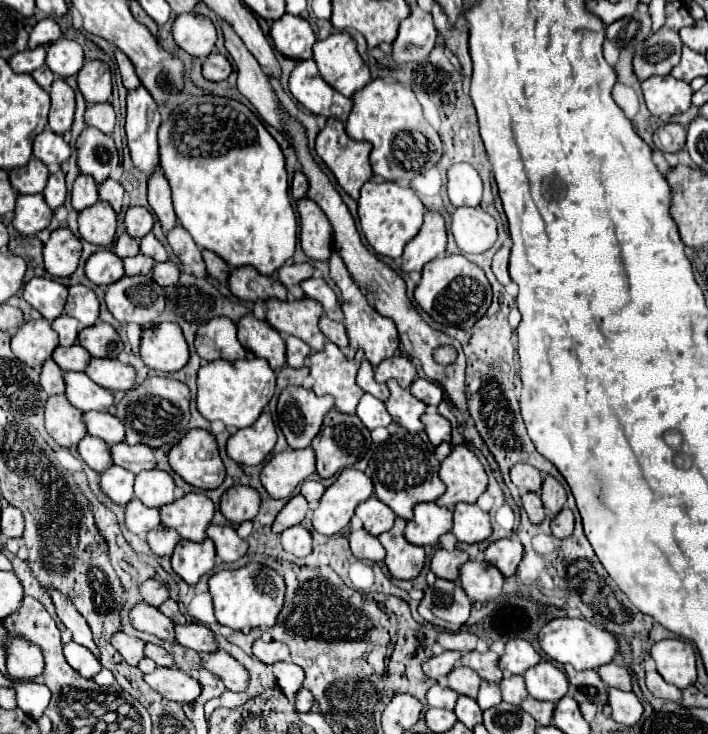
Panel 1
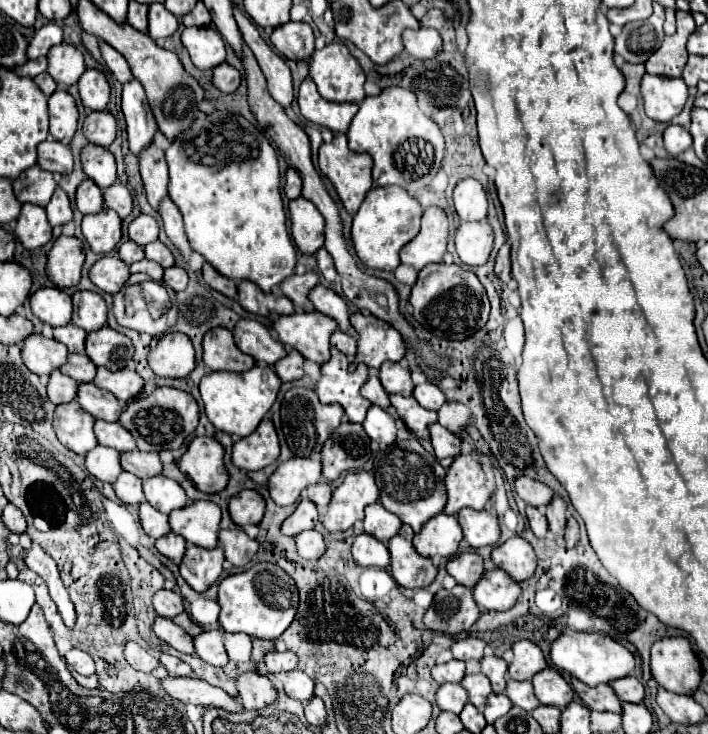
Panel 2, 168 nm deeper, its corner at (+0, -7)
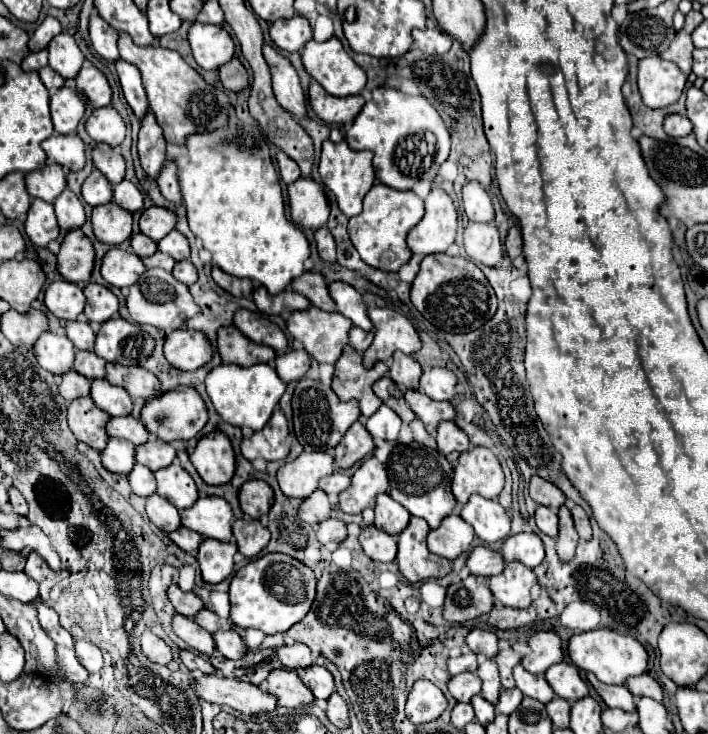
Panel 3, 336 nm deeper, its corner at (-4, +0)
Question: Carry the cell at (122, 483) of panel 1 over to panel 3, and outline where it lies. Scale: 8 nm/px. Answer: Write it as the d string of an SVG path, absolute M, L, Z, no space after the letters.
M136 464L132 468L132 472L128 474L128 482L130 482L130 488L136 496L150 496L156 492L156 486L154 486L154 474L150 470L146 470L146 466L142 464Z

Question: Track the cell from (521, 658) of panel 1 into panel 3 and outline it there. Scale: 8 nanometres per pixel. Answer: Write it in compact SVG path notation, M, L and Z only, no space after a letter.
M536 632L528 638L530 654L522 658L522 666L532 674L544 674L550 664L562 662L562 640L554 632Z

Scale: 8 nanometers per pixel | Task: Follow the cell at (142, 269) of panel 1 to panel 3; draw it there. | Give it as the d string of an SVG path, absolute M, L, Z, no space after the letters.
M156 252L156 254L148 256L148 258L144 258L142 262L144 262L146 268L154 268L154 266L158 266L158 268L164 268L166 272L172 272L172 266L176 264L170 256L166 256L166 254L162 254L162 252Z

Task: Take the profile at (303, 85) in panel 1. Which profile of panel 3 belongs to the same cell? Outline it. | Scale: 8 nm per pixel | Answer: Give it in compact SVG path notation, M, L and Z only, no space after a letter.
M316 80L310 82L308 102L314 114L326 124L352 124L364 106L362 96L346 96L346 98L332 96Z

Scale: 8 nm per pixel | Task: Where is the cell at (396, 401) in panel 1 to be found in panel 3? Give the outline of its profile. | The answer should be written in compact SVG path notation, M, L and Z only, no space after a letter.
M406 390L404 398L406 398L408 406L412 408L412 412L416 414L416 418L420 418L424 422L428 434L436 434L436 426L442 420L454 420L454 416L456 416L454 406L450 402L434 402L418 390Z

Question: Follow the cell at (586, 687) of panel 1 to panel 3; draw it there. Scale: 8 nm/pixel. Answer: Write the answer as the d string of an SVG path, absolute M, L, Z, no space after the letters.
M586 674L588 682L594 686L598 696L604 700L608 708L622 708L626 712L634 712L634 696L628 692L626 686L608 686L602 684L594 674Z

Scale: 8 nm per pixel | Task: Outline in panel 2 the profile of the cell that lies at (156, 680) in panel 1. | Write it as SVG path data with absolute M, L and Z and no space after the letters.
M166 677L162 679L162 687L166 693L174 699L180 699L182 703L192 703L192 705L202 705L202 707L216 707L224 709L228 713L242 713L246 711L244 705L228 695L224 689L218 689L202 679L196 677Z

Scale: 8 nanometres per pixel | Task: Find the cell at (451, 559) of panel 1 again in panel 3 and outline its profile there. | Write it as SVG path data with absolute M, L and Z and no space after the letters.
M476 546L466 560L466 568L474 576L484 576L490 578L494 574L500 574L504 570L504 558L500 552L488 550L484 546Z

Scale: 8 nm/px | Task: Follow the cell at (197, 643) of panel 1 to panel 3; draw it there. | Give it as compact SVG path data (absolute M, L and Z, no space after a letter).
M234 628L230 630L218 630L212 634L214 642L216 642L216 650L224 656L224 658L230 658L230 660L238 660L244 656L246 648L244 648L244 642L242 638L238 636L238 632Z

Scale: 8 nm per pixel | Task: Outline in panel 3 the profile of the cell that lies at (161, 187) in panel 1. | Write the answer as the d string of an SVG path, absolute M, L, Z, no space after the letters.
M148 112L142 120L142 128L138 134L138 154L144 172L152 178L158 178L160 170L166 164L166 140L152 112Z

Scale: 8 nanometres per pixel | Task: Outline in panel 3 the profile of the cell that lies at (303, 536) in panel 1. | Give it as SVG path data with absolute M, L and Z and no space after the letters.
M324 520L318 524L318 532L316 538L322 544L330 544L330 542L342 542L348 536L346 532L346 524L340 520Z

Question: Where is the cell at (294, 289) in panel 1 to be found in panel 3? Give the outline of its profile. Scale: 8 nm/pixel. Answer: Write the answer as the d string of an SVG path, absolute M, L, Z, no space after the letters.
M304 272L302 276L294 278L290 288L302 296L306 296L310 300L312 306L320 308L320 310L336 310L332 298L328 298L330 294L326 292L326 280L322 274L318 272Z

